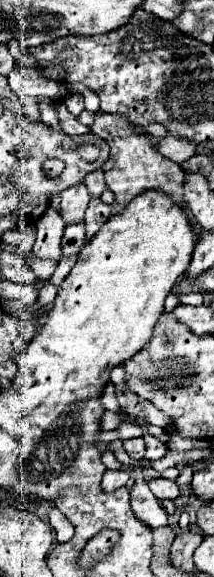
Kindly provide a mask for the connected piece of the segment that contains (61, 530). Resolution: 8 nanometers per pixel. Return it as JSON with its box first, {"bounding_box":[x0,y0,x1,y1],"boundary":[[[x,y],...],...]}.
{"bounding_box":[48,505,74,543],"boundary":[[[48,505],[48,521],[50,525],[54,527],[56,531],[56,541],[58,543],[64,543],[64,541],[70,541],[72,535],[74,535],[74,527],[72,523],[60,513],[60,509],[56,505]]]}

